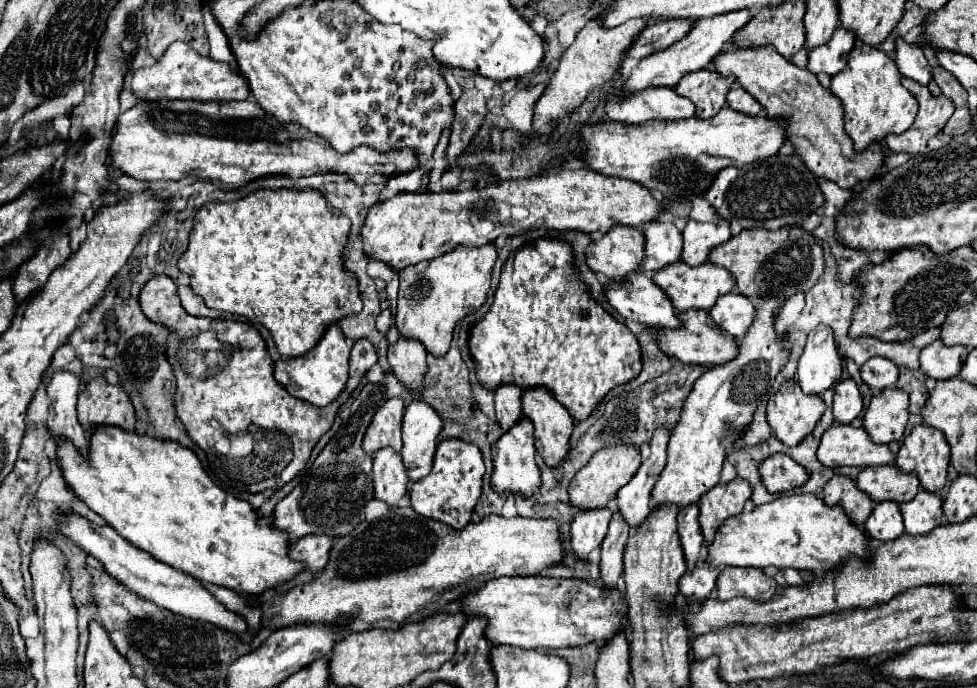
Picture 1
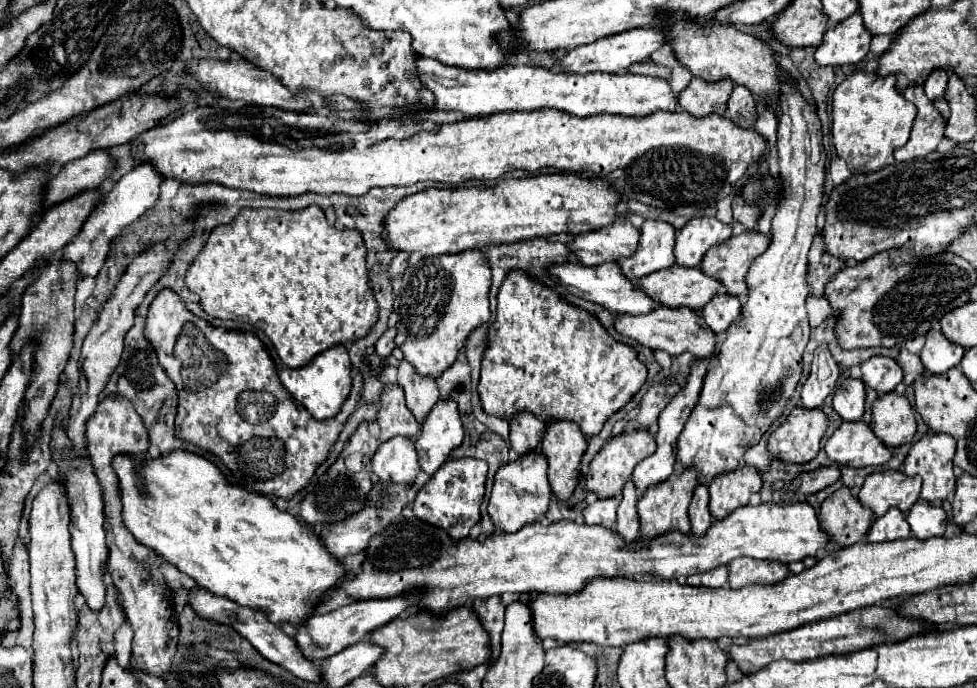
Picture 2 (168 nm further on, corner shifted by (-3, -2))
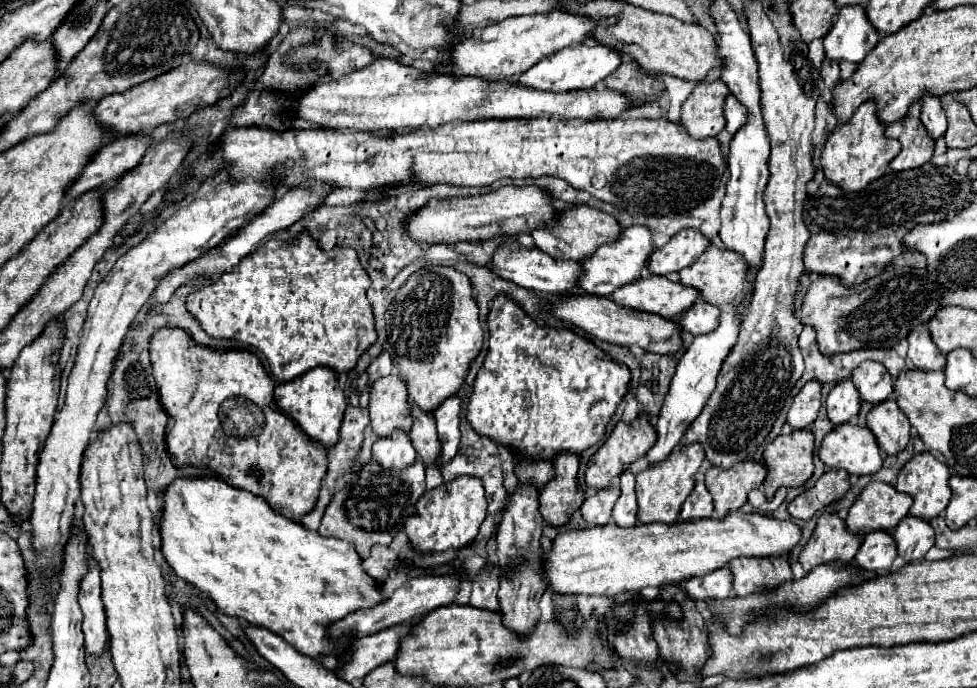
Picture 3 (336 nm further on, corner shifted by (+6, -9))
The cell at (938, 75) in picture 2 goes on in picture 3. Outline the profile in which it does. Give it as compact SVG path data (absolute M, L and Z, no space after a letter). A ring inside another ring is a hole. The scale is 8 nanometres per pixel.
M924 96L922 98L922 124L928 130L928 136L936 142L946 132L946 116L940 106L940 98Z

